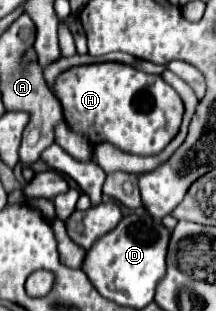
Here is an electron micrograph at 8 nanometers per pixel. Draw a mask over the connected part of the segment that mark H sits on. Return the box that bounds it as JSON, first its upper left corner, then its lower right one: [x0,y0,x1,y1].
[52,62,184,156]

